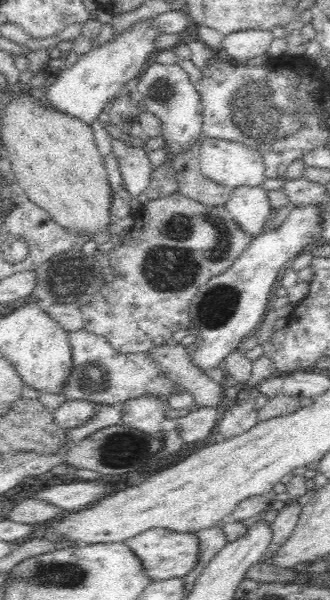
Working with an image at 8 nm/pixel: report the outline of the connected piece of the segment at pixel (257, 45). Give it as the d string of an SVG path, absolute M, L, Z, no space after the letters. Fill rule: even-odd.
M252 29L226 35L220 56L228 63L246 63L268 53L273 31Z

